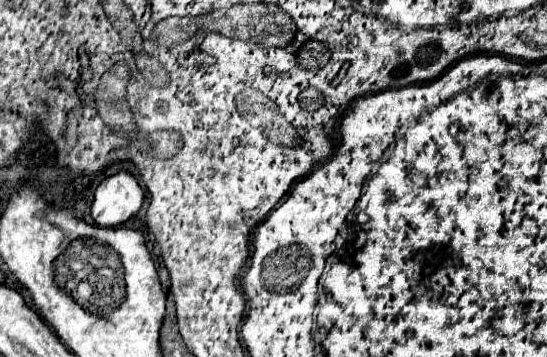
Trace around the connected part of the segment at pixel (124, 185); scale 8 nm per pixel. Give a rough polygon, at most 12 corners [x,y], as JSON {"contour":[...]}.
{"contour":[[126,170],[106,176],[92,218],[124,224],[144,204],[144,188]]}

